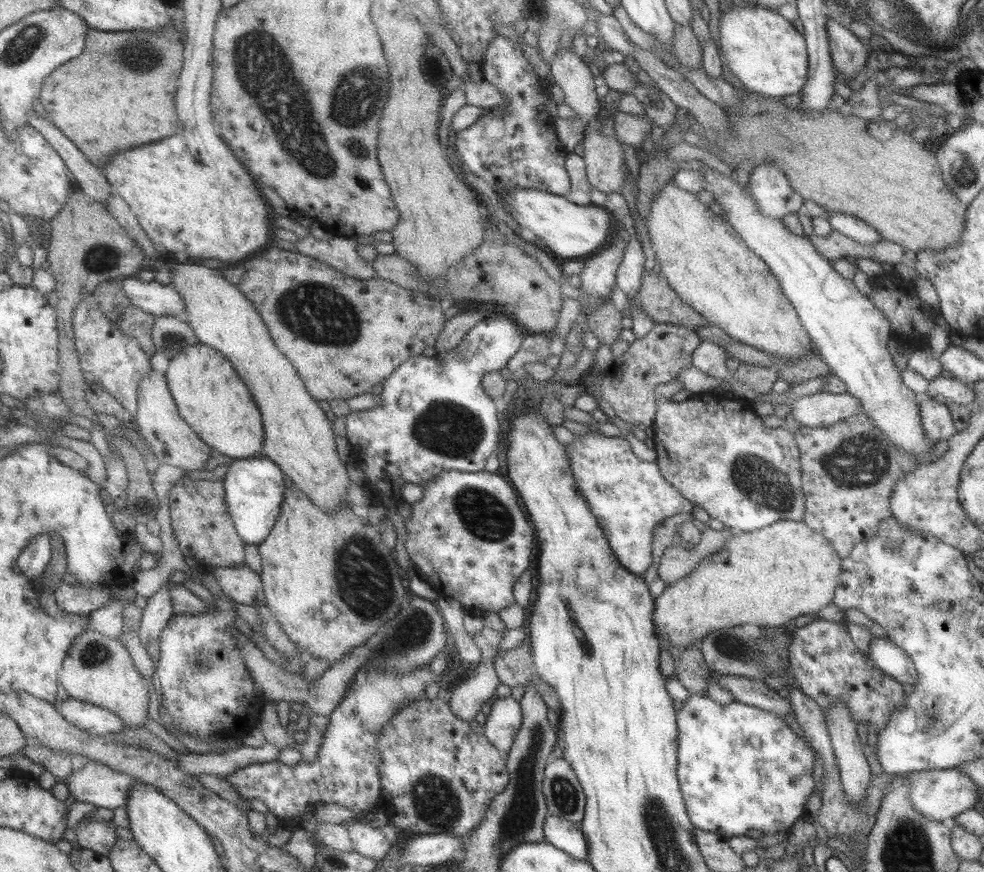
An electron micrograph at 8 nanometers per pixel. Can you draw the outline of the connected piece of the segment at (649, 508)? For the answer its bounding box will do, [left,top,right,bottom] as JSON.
[566,422,693,576]

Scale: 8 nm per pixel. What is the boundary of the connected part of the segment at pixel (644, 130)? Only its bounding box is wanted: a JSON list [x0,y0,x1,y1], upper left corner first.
[614,111,652,147]

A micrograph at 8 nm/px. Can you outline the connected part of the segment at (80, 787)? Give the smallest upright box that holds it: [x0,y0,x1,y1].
[63,760,140,810]

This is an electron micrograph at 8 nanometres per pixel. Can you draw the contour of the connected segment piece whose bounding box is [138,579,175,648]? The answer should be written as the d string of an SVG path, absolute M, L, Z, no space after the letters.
M169 579L156 593L147 598L147 605L143 608L141 627L138 630L139 638L145 648L147 648L147 642L149 640L159 638L160 633L165 629L170 617L175 613L171 601L171 588L173 587L173 583L175 582Z

